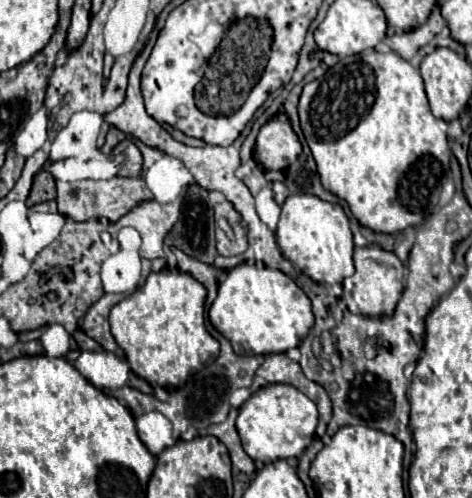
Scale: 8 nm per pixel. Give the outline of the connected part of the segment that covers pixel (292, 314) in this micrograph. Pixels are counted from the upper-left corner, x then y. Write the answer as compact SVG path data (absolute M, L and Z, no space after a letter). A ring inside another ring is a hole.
M261 261L257 266L239 264L227 272L227 278L219 284L217 300L209 308L211 324L233 344L237 354L275 354L285 352L289 348L297 348L313 328L313 312L311 300L307 294L281 270L269 268Z

